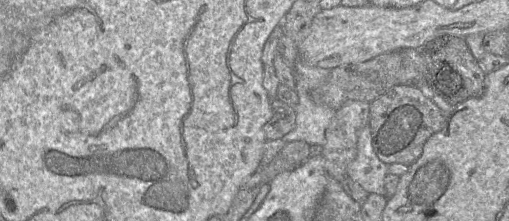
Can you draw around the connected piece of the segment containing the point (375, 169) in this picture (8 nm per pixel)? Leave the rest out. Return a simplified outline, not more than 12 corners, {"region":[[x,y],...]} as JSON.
{"region":[[371,129],[358,133],[347,176],[385,196],[388,166],[376,155]]}

